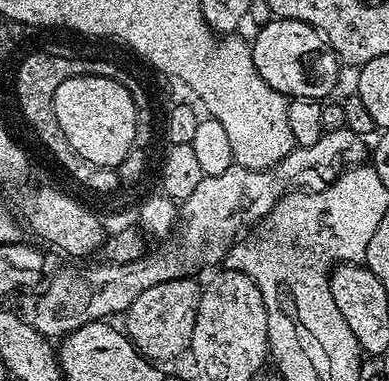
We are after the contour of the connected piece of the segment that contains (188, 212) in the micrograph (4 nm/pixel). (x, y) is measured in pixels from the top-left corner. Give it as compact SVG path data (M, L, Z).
M345 126L337 131L325 131L314 145L293 146L282 161L267 171L231 165L217 175L205 174L204 179L198 181L194 193L179 204L175 228L157 251L149 250L138 261L109 266L108 283L96 283L93 287L80 271L60 271L48 284L45 282L39 289L19 296L18 314L26 325L56 341L82 325L112 317L108 315L128 312L134 299L151 286L176 278L189 278L203 267L223 264L224 256L233 243L249 230L247 227L263 221L277 201L289 191L321 191L349 167L361 166L370 155L369 144L364 143L367 143L365 136Z

